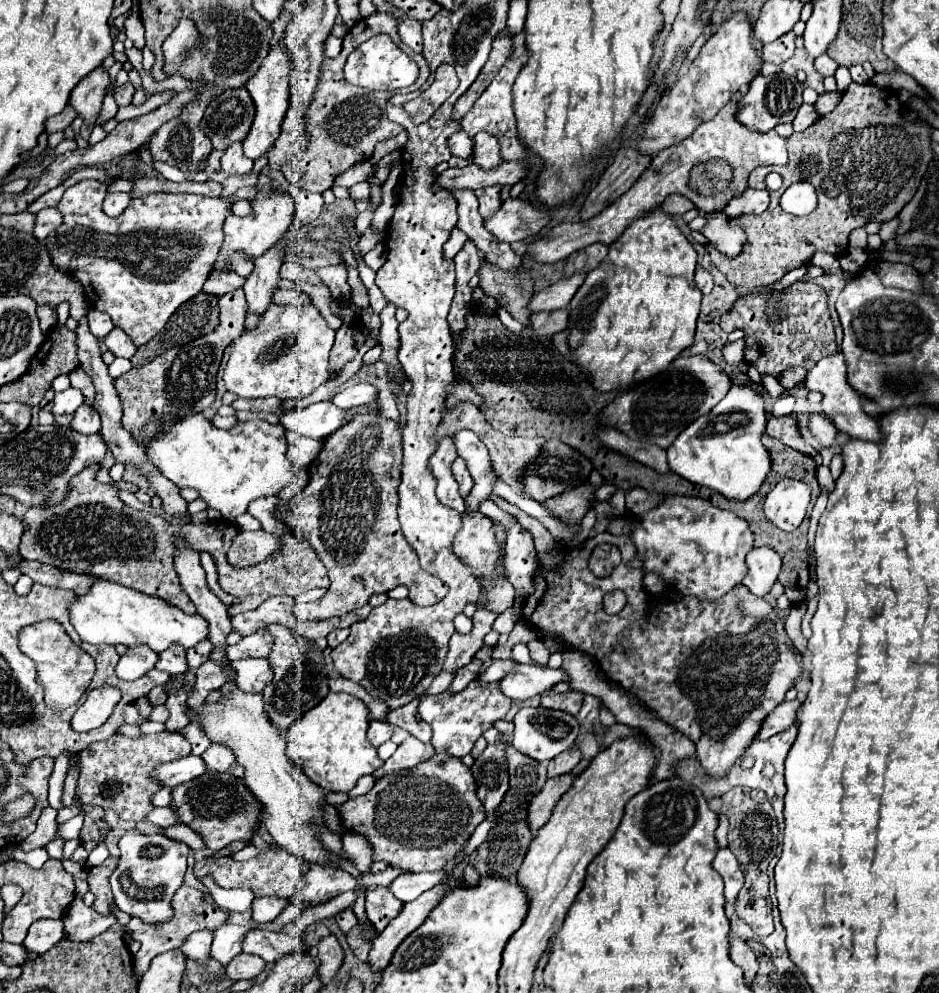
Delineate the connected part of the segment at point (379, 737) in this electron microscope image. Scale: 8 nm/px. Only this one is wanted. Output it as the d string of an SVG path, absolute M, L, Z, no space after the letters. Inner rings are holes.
M372 720L370 728L368 728L368 740L374 748L378 748L380 744L384 744L386 740L390 740L392 736L392 726L384 720Z

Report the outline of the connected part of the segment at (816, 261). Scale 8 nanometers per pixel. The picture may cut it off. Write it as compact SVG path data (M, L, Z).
M816 252L816 256L812 258L812 262L810 262L812 266L820 266L822 270L824 270L824 274L826 276L832 276L832 274L838 274L842 268L840 268L840 262L838 262L838 258L834 258L834 256L830 256L830 254L826 254L826 252Z

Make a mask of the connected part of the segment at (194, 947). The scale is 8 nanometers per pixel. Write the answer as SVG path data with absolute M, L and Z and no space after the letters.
M202 930L196 934L190 934L182 946L180 952L184 954L186 960L196 960L198 964L206 964L210 958L210 944L212 944L212 930Z

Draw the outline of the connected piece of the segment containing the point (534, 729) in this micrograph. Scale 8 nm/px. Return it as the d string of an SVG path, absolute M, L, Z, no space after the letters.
M522 708L516 716L514 716L514 736L512 736L512 746L518 748L520 752L532 756L538 762L546 762L556 758L560 752L568 750L578 734L580 734L580 724L576 720L576 716L572 714L564 714L562 710L548 710L548 708Z

